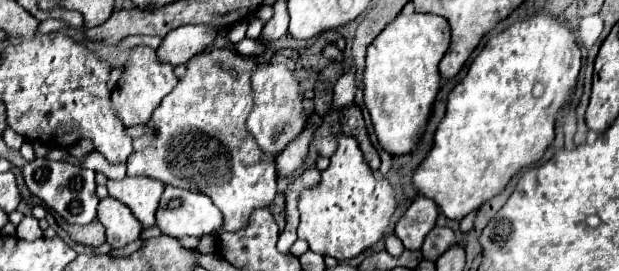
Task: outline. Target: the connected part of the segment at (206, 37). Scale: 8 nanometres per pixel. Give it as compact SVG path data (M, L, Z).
M210 24L180 26L168 32L156 54L162 62L170 62L172 66L178 66L190 60L190 56L196 56L206 48L210 48L214 38L216 38L216 30Z

